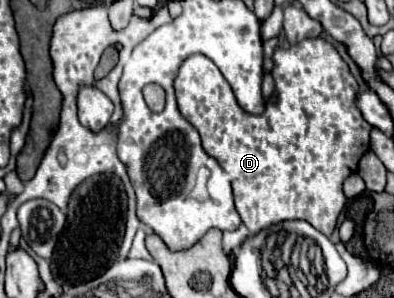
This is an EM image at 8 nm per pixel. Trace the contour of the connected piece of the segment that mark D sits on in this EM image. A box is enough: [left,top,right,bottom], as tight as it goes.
[175,38,373,236]

